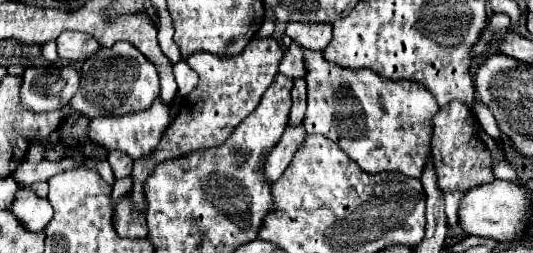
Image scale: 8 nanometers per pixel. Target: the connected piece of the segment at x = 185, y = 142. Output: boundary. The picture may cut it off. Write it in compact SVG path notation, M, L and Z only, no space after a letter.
M255 37L249 41L249 47L245 47L245 51L235 57L219 57L207 51L197 51L185 59L187 65L199 73L199 83L181 101L179 115L165 129L157 149L151 155L143 155L141 159L137 159L133 165L135 185L133 191L129 193L129 199L133 201L137 211L147 209L143 183L151 175L155 165L159 165L165 159L175 159L197 149L219 147L231 135L231 131L259 105L261 95L277 75L277 65L281 61L281 55L283 51L275 39Z

